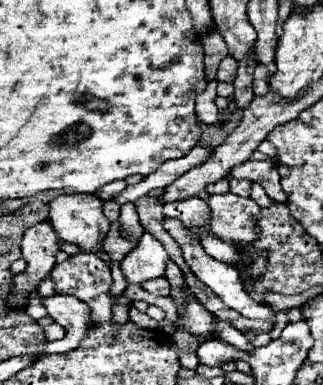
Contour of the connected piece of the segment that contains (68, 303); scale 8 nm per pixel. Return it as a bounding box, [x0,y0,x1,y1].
[43,295,95,353]

